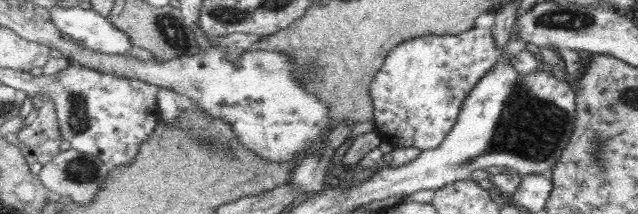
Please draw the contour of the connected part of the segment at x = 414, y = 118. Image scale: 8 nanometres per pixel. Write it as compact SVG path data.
M473 27L457 35L424 35L400 43L384 58L379 71L369 83L369 98L373 102L374 131L395 148L415 147L421 151L439 147L457 123L463 102L470 91L497 64L511 64L515 54L525 50L525 42L517 36L509 37L507 45L497 45L492 27Z

